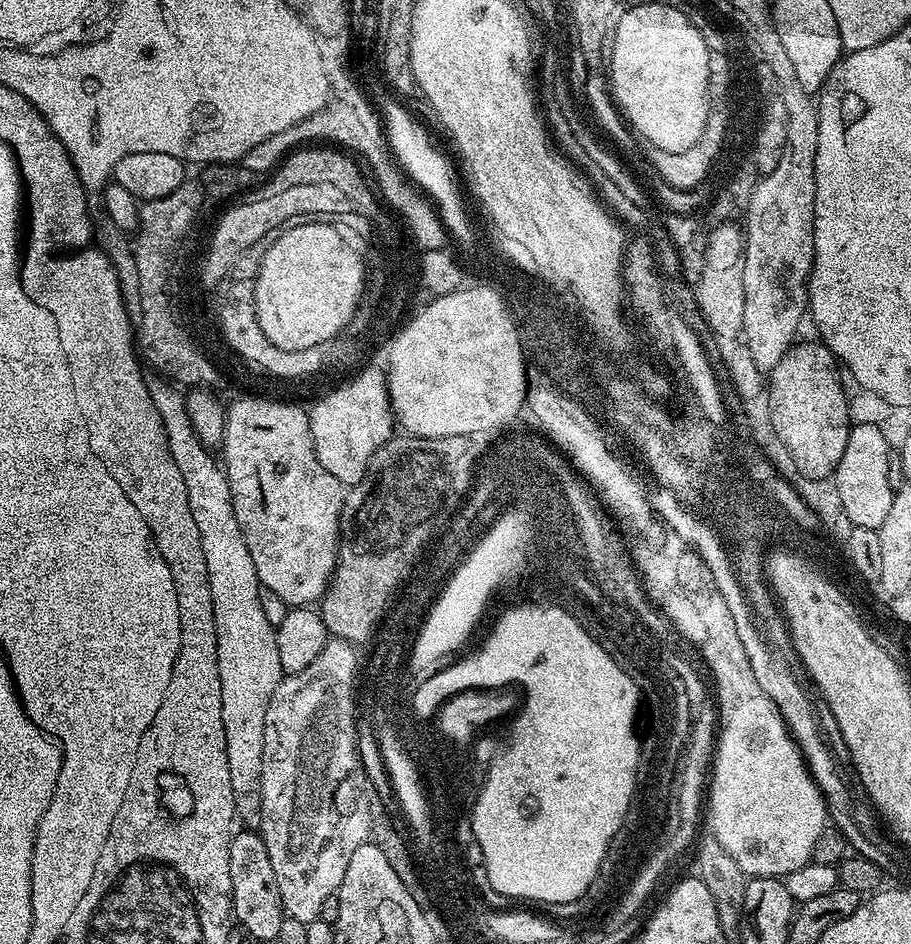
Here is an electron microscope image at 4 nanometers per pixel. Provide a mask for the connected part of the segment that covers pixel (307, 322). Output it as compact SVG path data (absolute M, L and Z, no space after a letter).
M304 228L287 240L284 248L272 248L270 254L272 261L267 261L262 276L264 293L259 293L258 308L273 343L288 350L307 350L308 344L321 344L356 320L364 292L368 292L368 264L340 240L336 228Z

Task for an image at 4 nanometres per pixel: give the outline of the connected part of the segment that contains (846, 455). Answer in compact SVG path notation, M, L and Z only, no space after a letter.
M856 422L845 431L840 441L835 480L843 512L854 528L879 529L882 518L889 512L889 465L890 449L874 425Z

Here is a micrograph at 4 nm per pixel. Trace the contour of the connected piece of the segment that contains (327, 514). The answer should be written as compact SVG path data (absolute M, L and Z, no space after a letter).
M257 394L242 399L235 405L232 414L232 433L228 438L228 464L232 468L230 487L232 497L236 499L236 509L242 518L242 526L246 534L246 542L250 546L250 554L254 558L254 566L260 575L260 583L265 588L274 590L278 598L289 608L315 608L327 605L340 582L340 575L344 570L344 549L346 547L346 529L344 526L344 506L346 503L346 485L322 458L318 458L316 447L312 444L312 413L300 404L287 404L284 400L271 400L264 394Z

